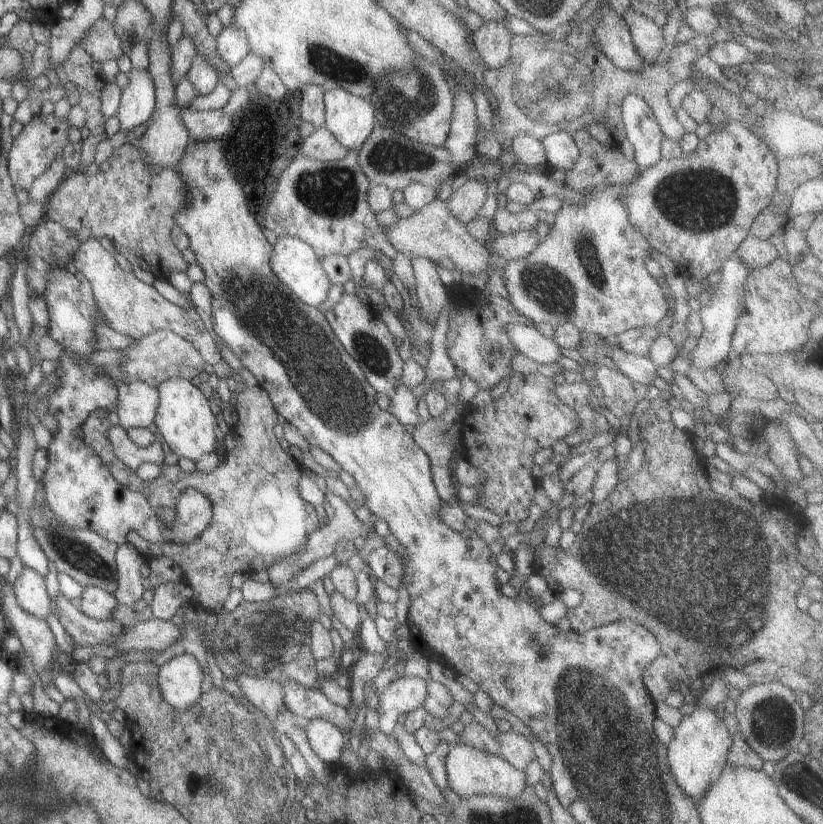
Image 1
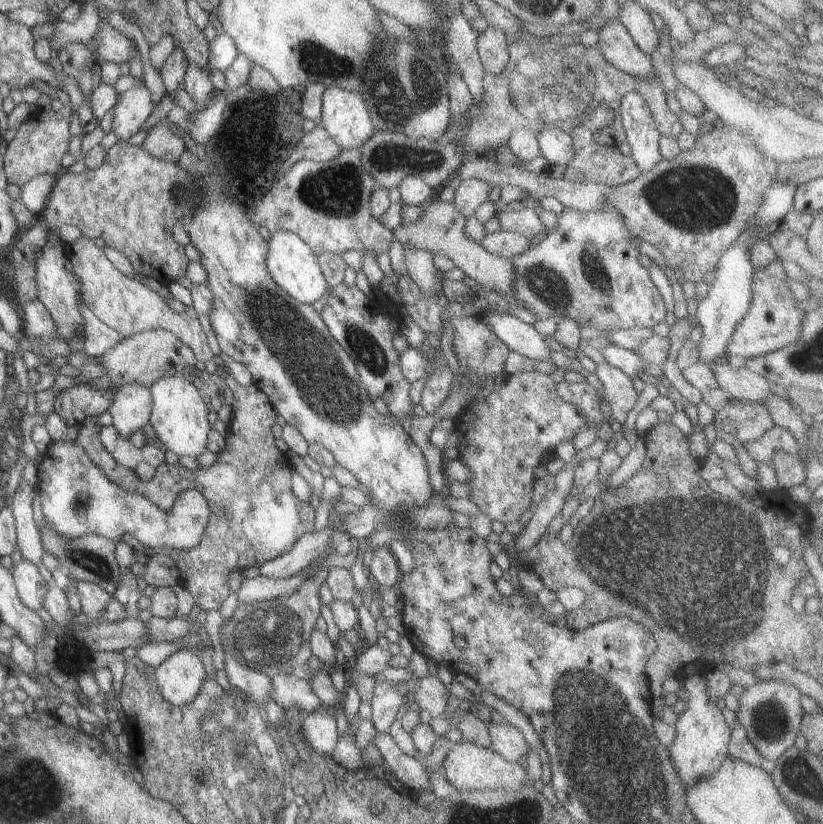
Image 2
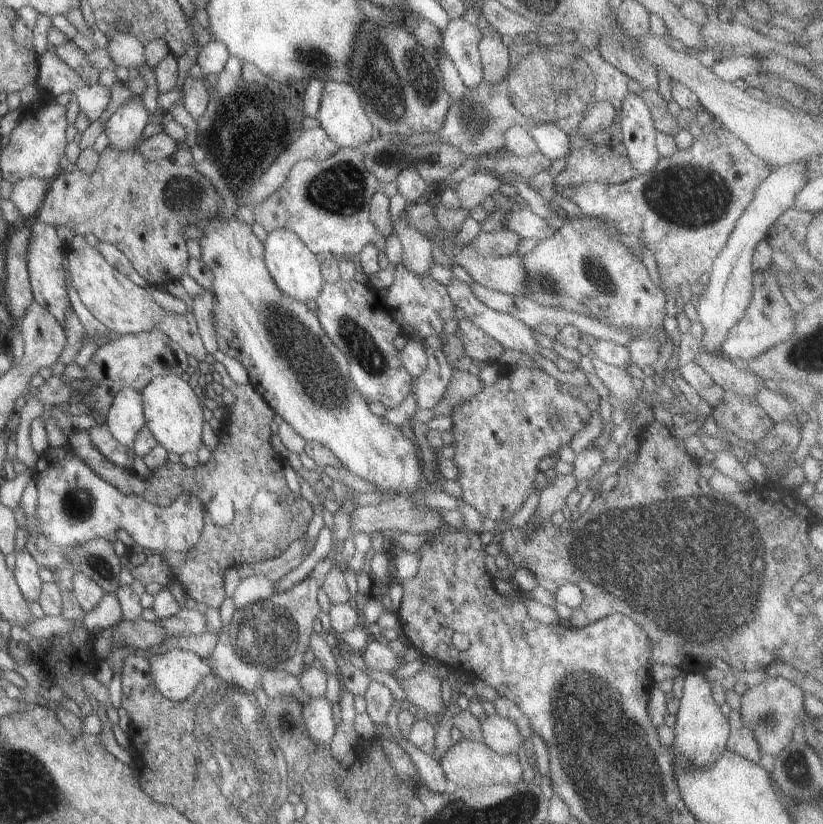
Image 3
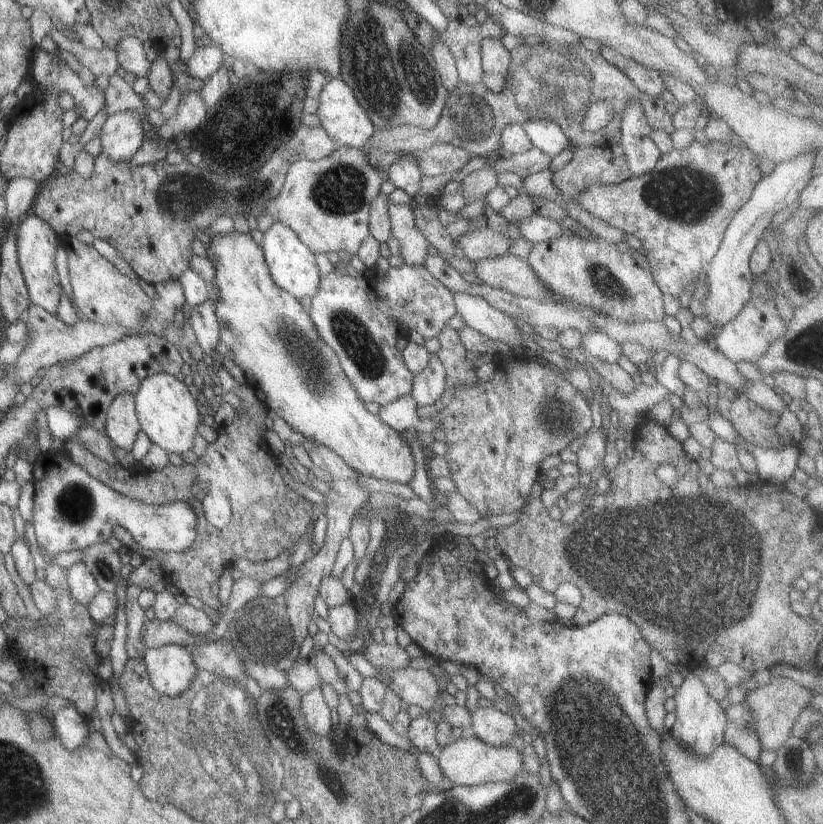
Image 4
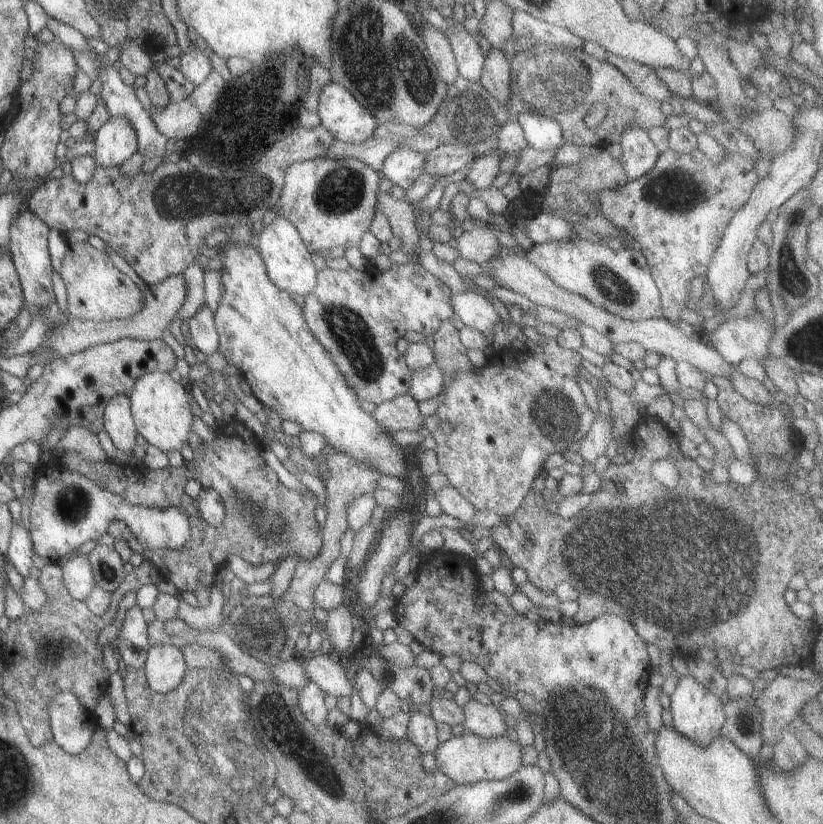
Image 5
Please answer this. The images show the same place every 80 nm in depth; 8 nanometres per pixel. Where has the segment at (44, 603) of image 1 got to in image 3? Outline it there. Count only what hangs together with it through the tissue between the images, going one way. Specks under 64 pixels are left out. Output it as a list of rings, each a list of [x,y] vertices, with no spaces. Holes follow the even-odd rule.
[[[24,548],[17,552],[12,551],[15,555],[15,566],[13,566],[12,576],[26,602],[36,602],[39,596],[39,586],[41,580],[38,578],[38,566],[32,558],[31,552]]]

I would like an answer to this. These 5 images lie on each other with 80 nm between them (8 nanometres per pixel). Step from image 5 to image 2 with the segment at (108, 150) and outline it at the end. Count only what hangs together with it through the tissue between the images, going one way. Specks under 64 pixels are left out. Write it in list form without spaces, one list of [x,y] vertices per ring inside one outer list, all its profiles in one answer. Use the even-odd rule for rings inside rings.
[[[143,83],[121,93],[113,106],[110,132],[115,134],[118,141],[127,141],[140,130],[154,107],[151,94]]]

